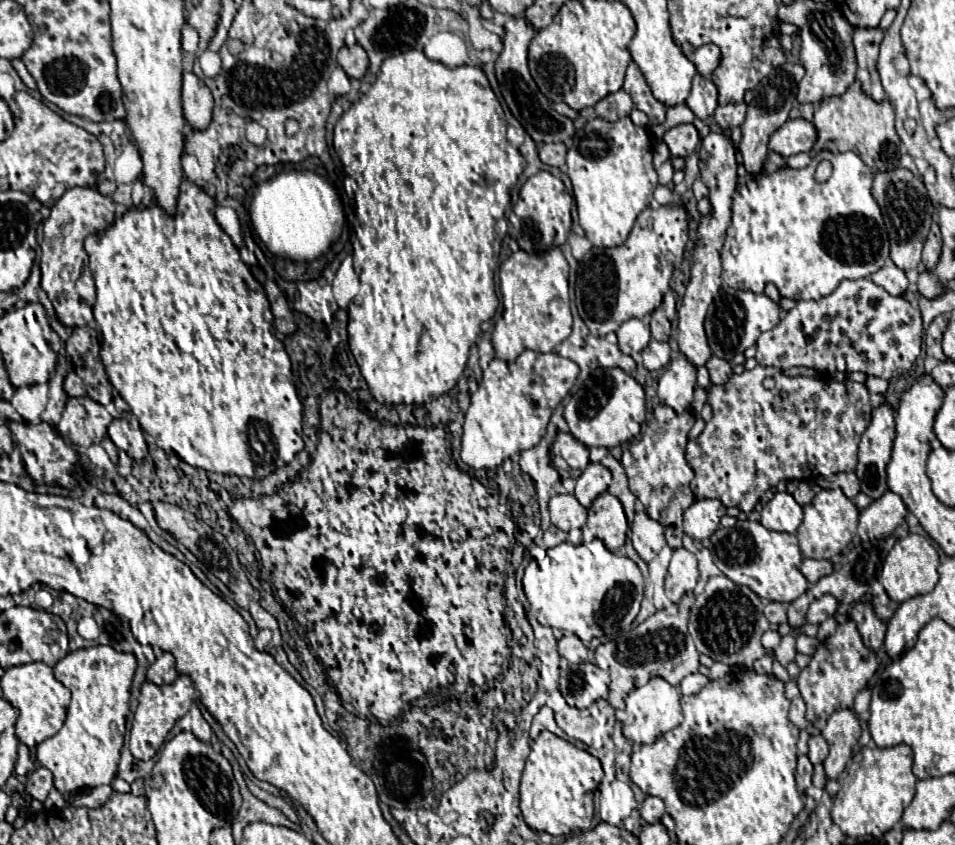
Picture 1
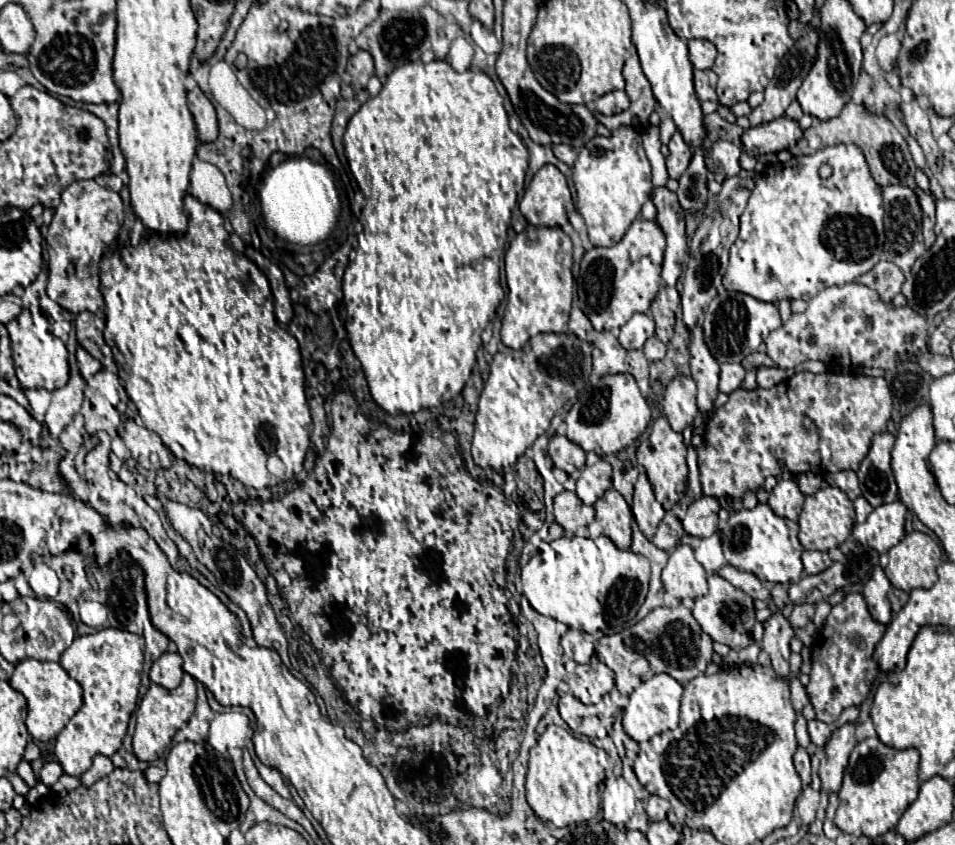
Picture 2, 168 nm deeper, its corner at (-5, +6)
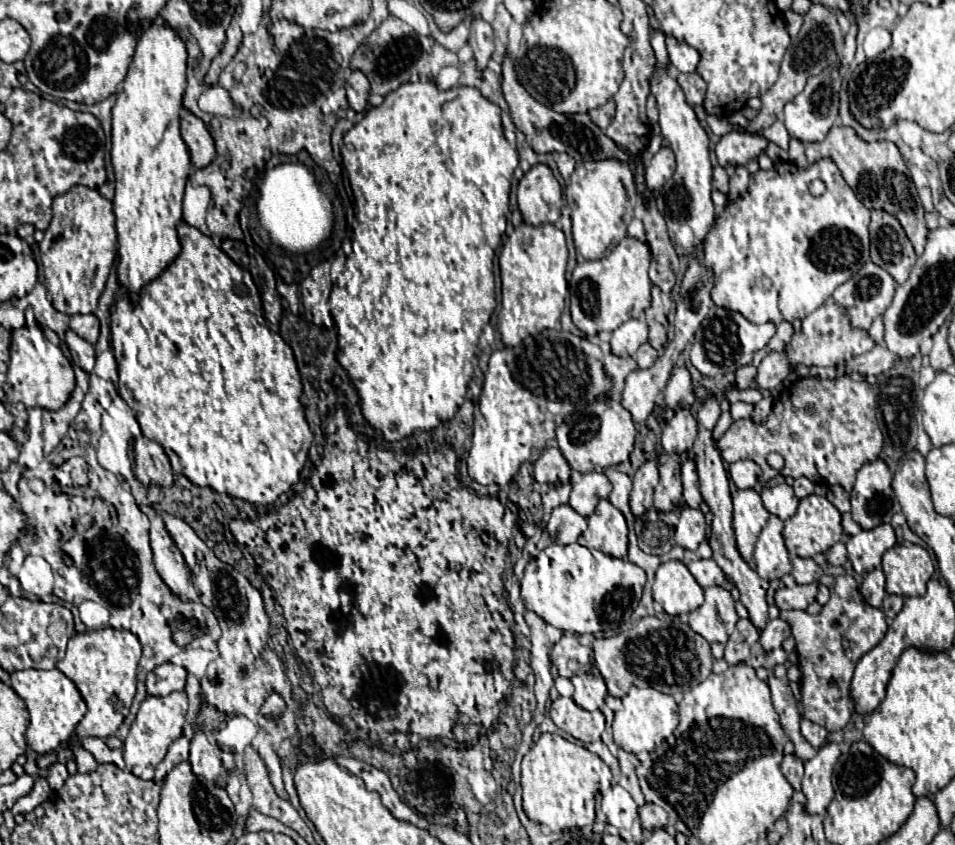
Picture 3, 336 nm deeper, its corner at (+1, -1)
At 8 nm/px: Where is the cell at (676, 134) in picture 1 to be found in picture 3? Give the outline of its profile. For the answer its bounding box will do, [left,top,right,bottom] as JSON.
[645,147,675,191]

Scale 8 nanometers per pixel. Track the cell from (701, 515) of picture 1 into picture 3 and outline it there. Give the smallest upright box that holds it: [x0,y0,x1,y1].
[675,507,707,551]

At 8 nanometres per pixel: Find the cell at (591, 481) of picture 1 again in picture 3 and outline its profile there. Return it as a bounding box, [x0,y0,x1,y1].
[569,471,611,517]

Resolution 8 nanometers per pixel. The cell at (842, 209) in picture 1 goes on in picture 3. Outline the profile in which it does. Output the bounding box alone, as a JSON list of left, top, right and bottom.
[703,159,871,323]

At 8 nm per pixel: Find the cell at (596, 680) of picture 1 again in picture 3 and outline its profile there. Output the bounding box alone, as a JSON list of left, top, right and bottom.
[571,665,607,711]

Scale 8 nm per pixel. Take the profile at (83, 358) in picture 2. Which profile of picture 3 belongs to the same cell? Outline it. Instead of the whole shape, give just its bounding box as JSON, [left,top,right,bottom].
[65,329,95,373]

